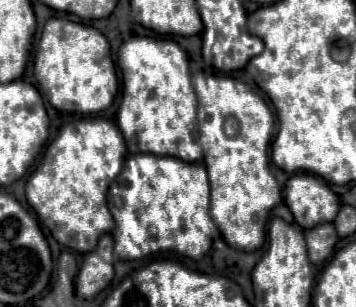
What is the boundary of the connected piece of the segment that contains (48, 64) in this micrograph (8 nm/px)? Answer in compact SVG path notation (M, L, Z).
M59 17L49 19L43 27L35 55L35 79L41 95L63 113L103 111L113 103L119 89L109 41L95 27Z

